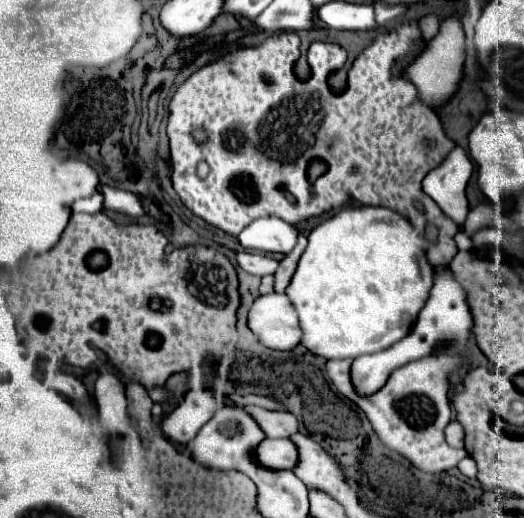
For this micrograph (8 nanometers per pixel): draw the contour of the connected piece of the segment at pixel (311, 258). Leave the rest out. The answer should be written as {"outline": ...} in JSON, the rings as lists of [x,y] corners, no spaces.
{"outline":[[[349,205],[309,234],[309,244],[285,294],[295,306],[301,324],[301,346],[325,360],[353,360],[363,354],[381,352],[407,336],[429,298],[431,286],[433,268],[421,250],[417,232],[403,216],[389,208]]]}

